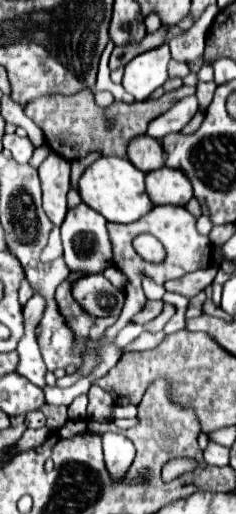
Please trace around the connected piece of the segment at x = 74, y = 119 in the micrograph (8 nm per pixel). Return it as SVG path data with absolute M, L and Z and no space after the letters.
M181 86L179 90L167 92L157 100L143 100L133 104L113 102L109 108L101 108L95 104L91 90L81 90L81 94L73 94L69 98L37 98L37 102L29 102L25 106L25 114L43 130L49 148L69 162L81 160L91 152L99 152L101 156L123 158L127 156L129 142L135 136L145 134L151 120L165 114L169 106L191 94L195 94L195 88Z

